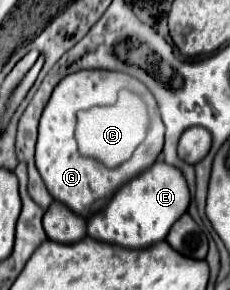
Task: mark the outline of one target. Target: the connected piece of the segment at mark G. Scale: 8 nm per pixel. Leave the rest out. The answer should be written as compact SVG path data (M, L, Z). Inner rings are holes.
M81 70L75 74L65 76L53 90L51 100L47 102L41 122L39 122L39 140L37 140L37 152L35 152L35 164L37 170L41 172L41 178L49 190L49 194L63 202L65 206L69 206L75 214L89 218L93 214L93 204L99 202L101 198L111 198L117 188L121 188L121 184L129 182L131 178L135 178L137 174L141 174L143 170L147 170L149 166L153 166L153 162L157 160L157 156L161 154L163 148L163 134L165 134L165 126L159 118L157 112L157 104L155 98L151 96L149 88L145 88L145 84L141 84L141 80L125 74L125 72L109 72L109 70ZM121 88L129 88L133 92L141 92L149 112L151 112L151 128L147 138L139 144L137 152L131 156L131 160L127 160L125 164L121 164L119 168L103 168L103 164L99 164L93 158L85 158L77 152L77 142L75 142L75 122L77 122L77 112L85 112L95 106L107 106L113 104L113 98L117 98L117 92Z

